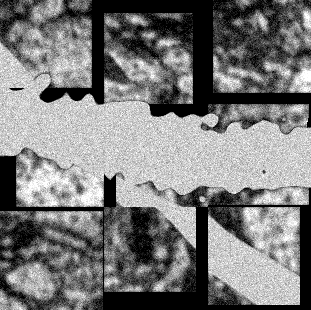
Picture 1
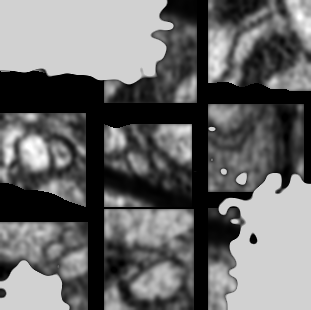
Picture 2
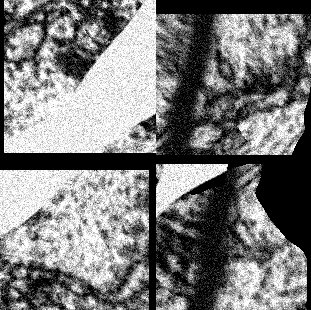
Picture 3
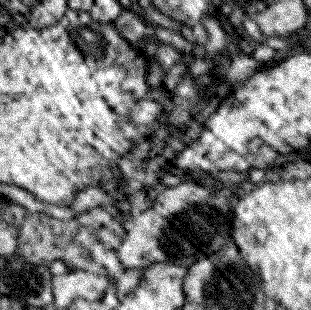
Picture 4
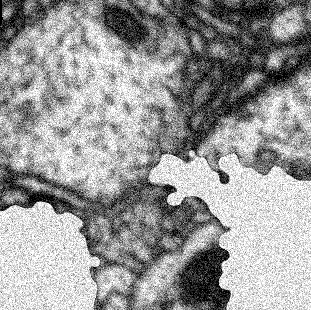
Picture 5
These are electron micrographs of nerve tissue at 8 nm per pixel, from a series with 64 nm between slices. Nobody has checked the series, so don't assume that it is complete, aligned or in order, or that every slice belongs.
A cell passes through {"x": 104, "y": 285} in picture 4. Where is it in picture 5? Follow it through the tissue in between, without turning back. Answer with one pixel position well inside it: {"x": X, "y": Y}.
{"x": 116, "y": 278}

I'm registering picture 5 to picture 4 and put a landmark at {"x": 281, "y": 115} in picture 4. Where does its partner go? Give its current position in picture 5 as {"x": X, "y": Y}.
{"x": 294, "y": 136}

